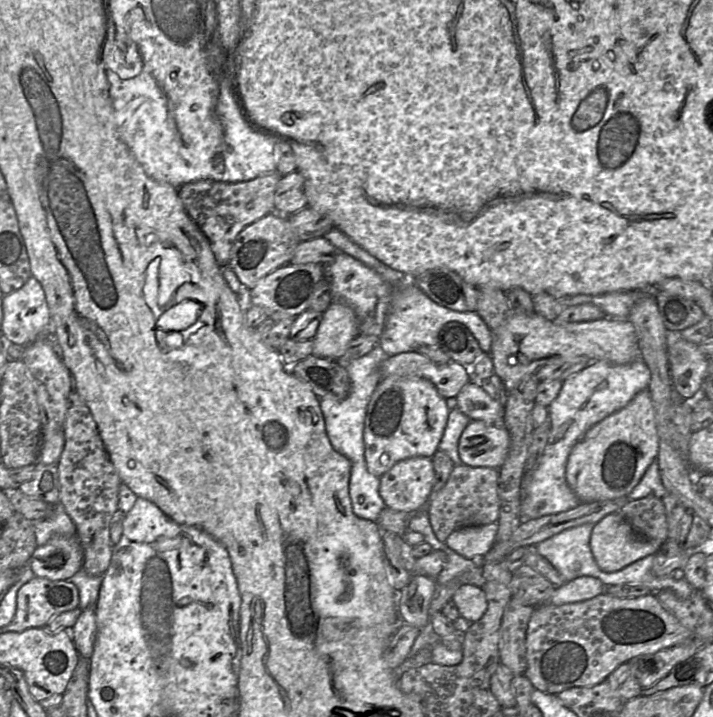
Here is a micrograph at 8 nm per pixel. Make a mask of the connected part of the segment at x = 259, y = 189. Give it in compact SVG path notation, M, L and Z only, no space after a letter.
M274 171L244 182L200 180L178 188L187 214L208 239L221 269L229 264L231 249L238 234L258 219L275 212L275 191L281 177Z

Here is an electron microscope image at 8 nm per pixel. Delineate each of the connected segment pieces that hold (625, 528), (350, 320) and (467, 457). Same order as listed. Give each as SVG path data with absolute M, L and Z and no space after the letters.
M611 513L597 522L591 532L590 549L598 567L604 572L616 572L648 555L656 554L661 544L640 536L619 514Z
M333 302L323 313L313 338L313 354L337 361L358 335L358 321L354 311L341 302Z
M473 420L461 434L458 453L463 465L499 469L507 457L509 444L509 433L502 424Z

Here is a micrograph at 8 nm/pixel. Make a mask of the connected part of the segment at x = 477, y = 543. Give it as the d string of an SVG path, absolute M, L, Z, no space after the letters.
M498 523L456 529L446 539L446 545L468 559L481 559L496 542Z

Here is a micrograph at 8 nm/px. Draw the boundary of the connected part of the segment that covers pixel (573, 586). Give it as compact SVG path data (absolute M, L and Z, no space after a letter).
M582 576L556 587L547 603L559 606L567 603L581 602L603 594L606 586L592 576Z

